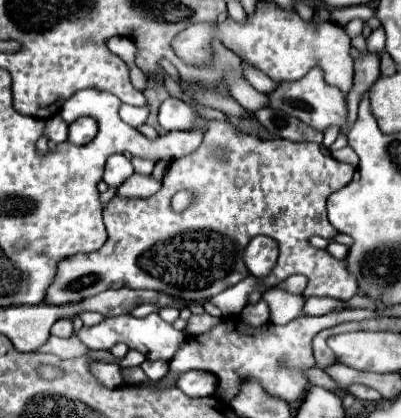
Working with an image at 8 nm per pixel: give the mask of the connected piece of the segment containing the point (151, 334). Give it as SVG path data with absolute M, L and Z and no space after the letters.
M150 313L144 319L132 317L132 315L120 315L120 317L108 317L102 323L94 327L82 327L76 331L76 337L88 347L88 349L110 349L116 343L126 343L130 349L136 349L144 353L146 357L152 357L152 361L164 359L170 361L180 347L180 343L186 339L182 331L176 331L170 323L166 323L158 313Z

